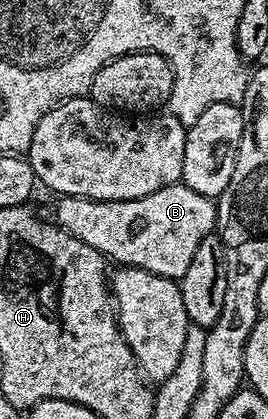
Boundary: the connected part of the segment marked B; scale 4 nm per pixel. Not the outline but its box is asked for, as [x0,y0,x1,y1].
[52,183,217,280]

